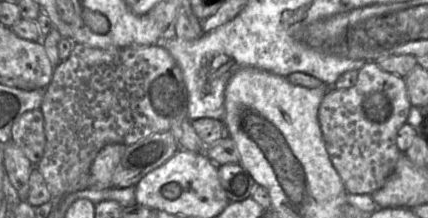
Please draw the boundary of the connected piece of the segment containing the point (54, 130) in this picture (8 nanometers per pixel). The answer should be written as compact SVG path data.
M74 44L69 56L54 67L51 81L44 88L44 96L39 110L44 118L46 144L43 157L35 167L43 176L52 198L55 198L63 194L69 194L66 193L66 190L71 183L77 183L80 176L88 176L94 158L105 146L115 143L124 146L133 144L156 132L169 131L176 122L188 118L188 92L180 67L171 54L160 45L102 49Z

